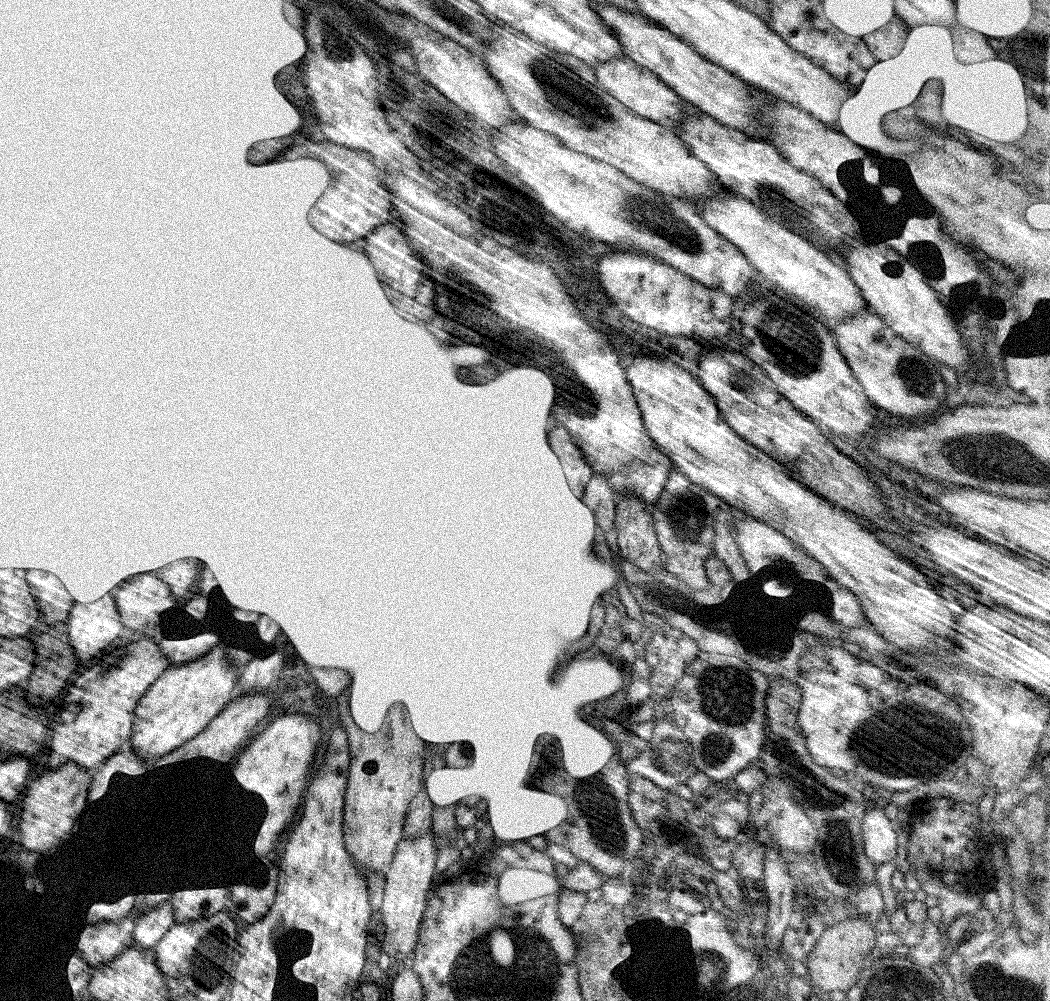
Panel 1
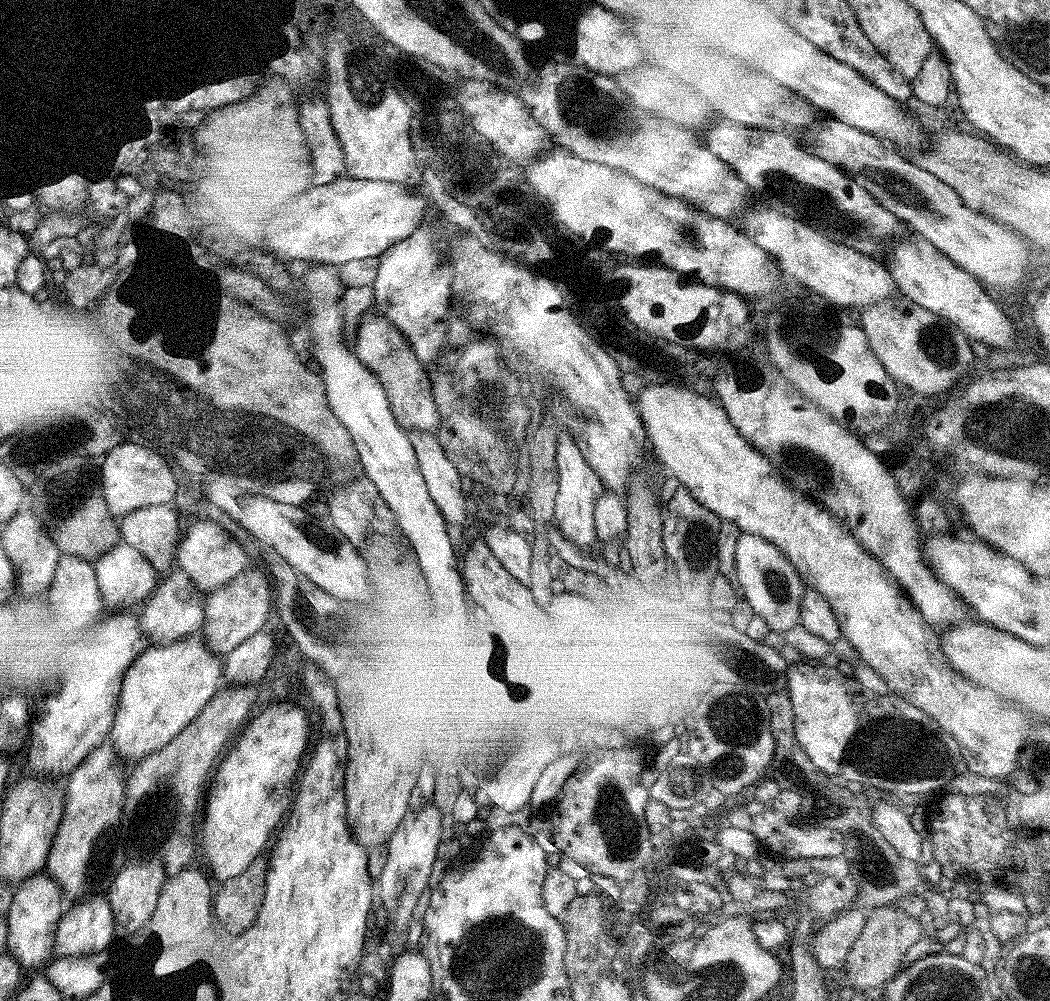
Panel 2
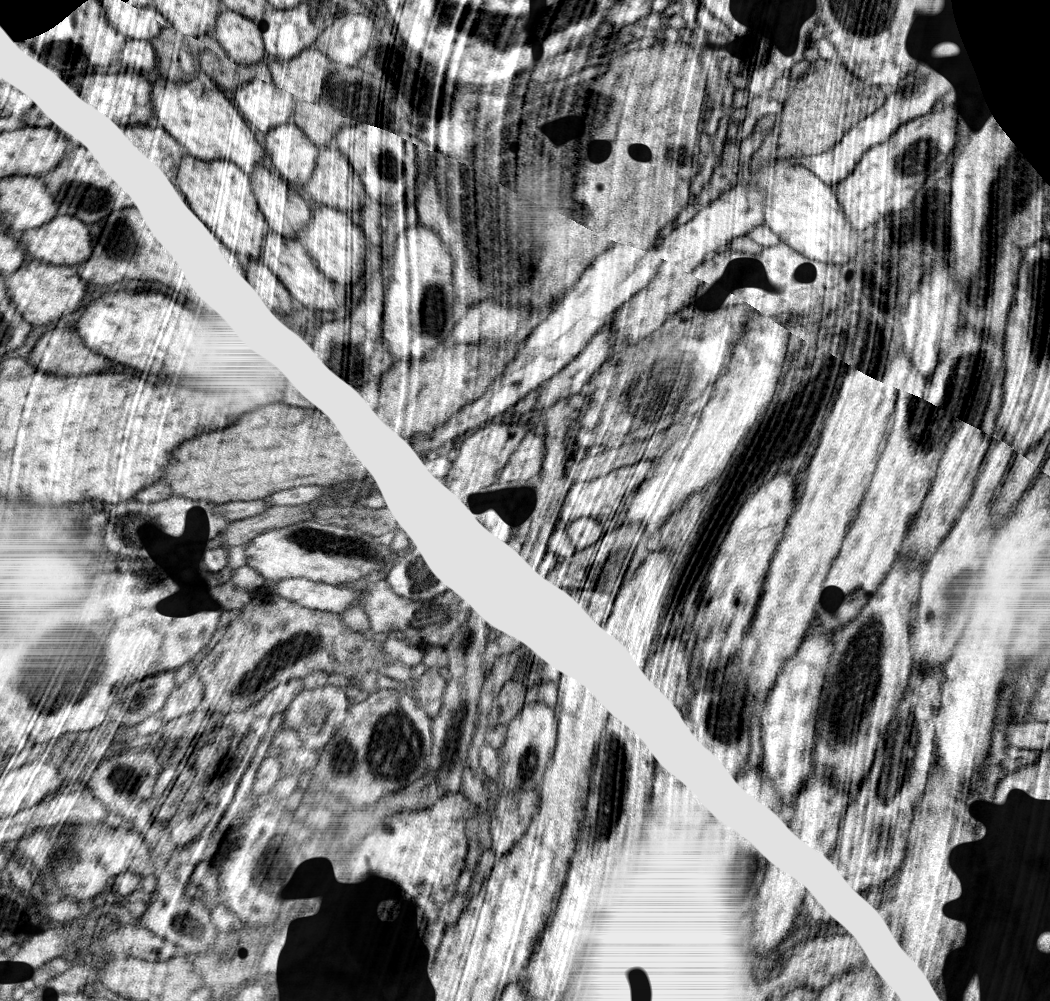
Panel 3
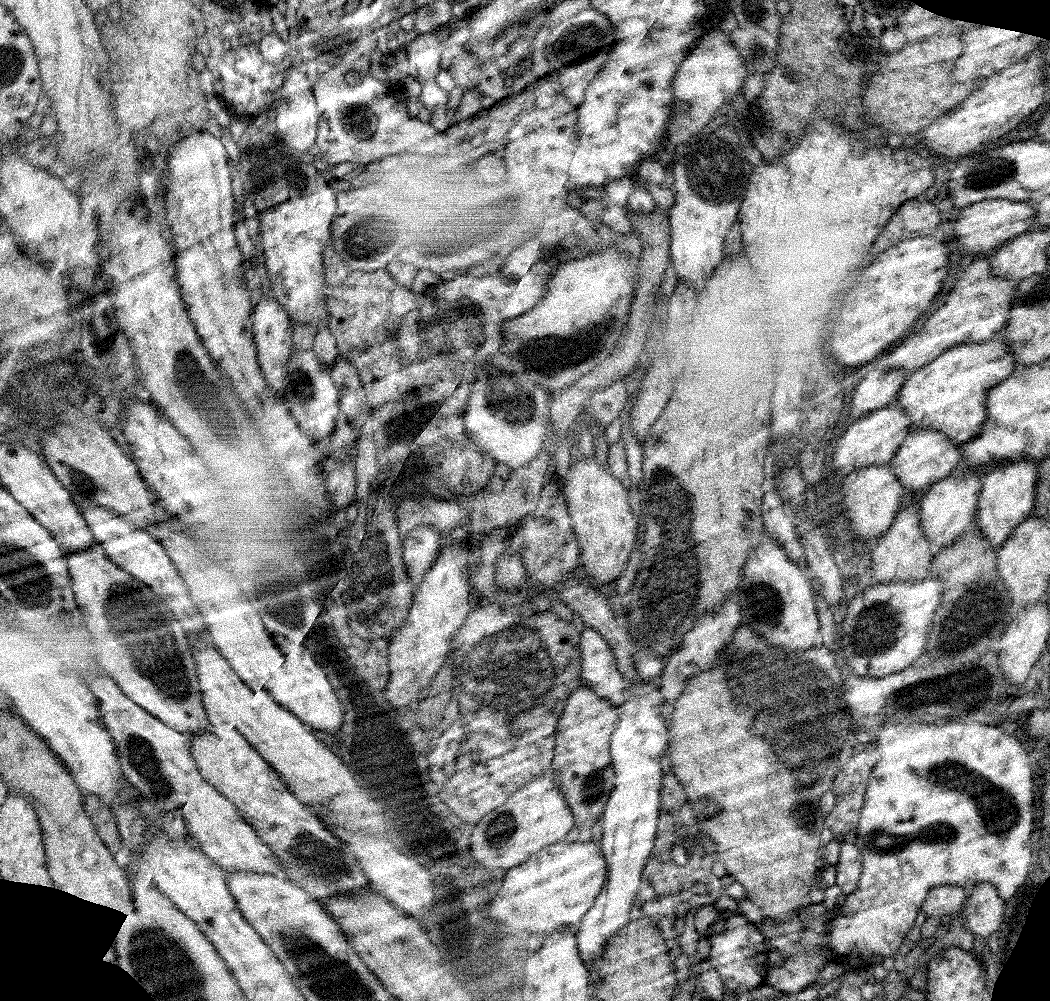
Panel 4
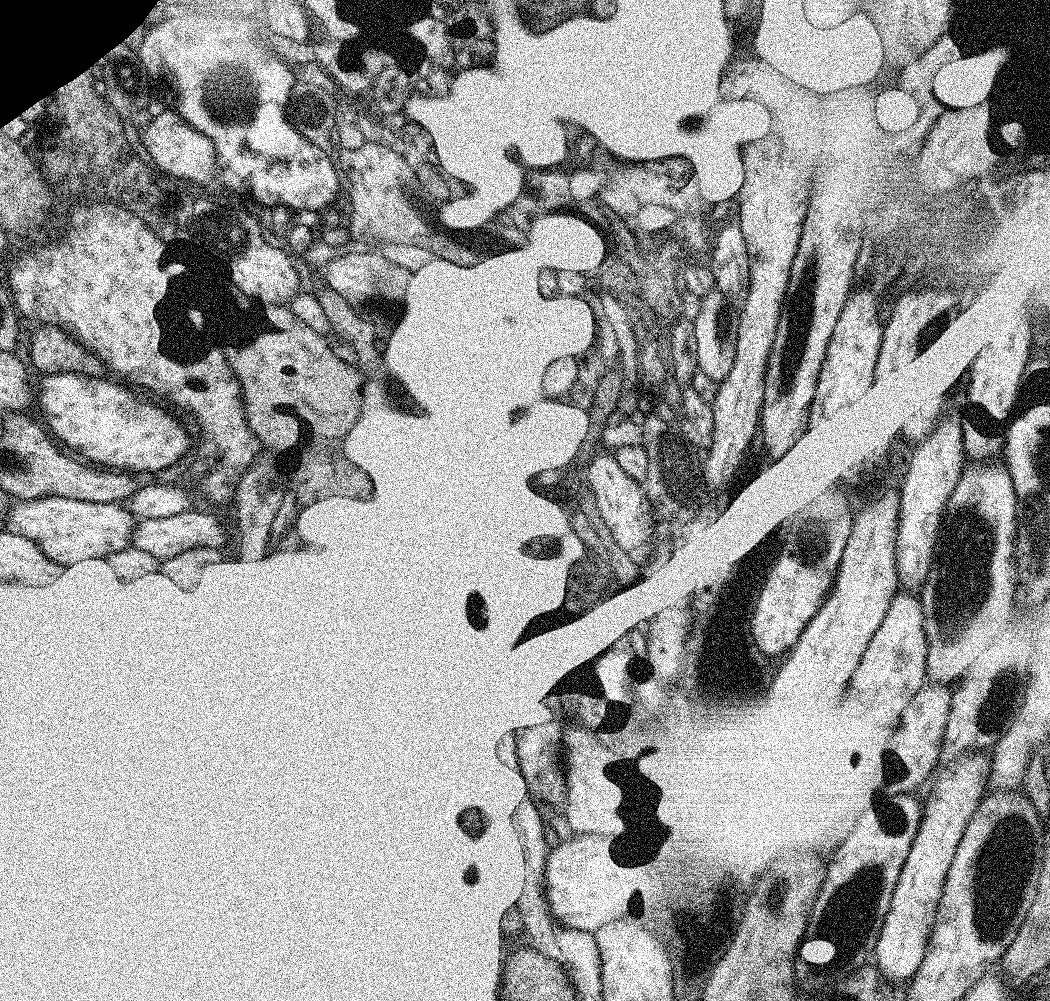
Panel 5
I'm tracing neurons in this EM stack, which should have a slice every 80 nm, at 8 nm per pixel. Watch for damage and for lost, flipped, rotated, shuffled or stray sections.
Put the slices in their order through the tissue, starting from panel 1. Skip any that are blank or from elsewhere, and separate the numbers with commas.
1, 2, 3, 5, 4

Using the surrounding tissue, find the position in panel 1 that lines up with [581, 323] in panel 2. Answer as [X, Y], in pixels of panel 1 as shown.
[578, 313]

